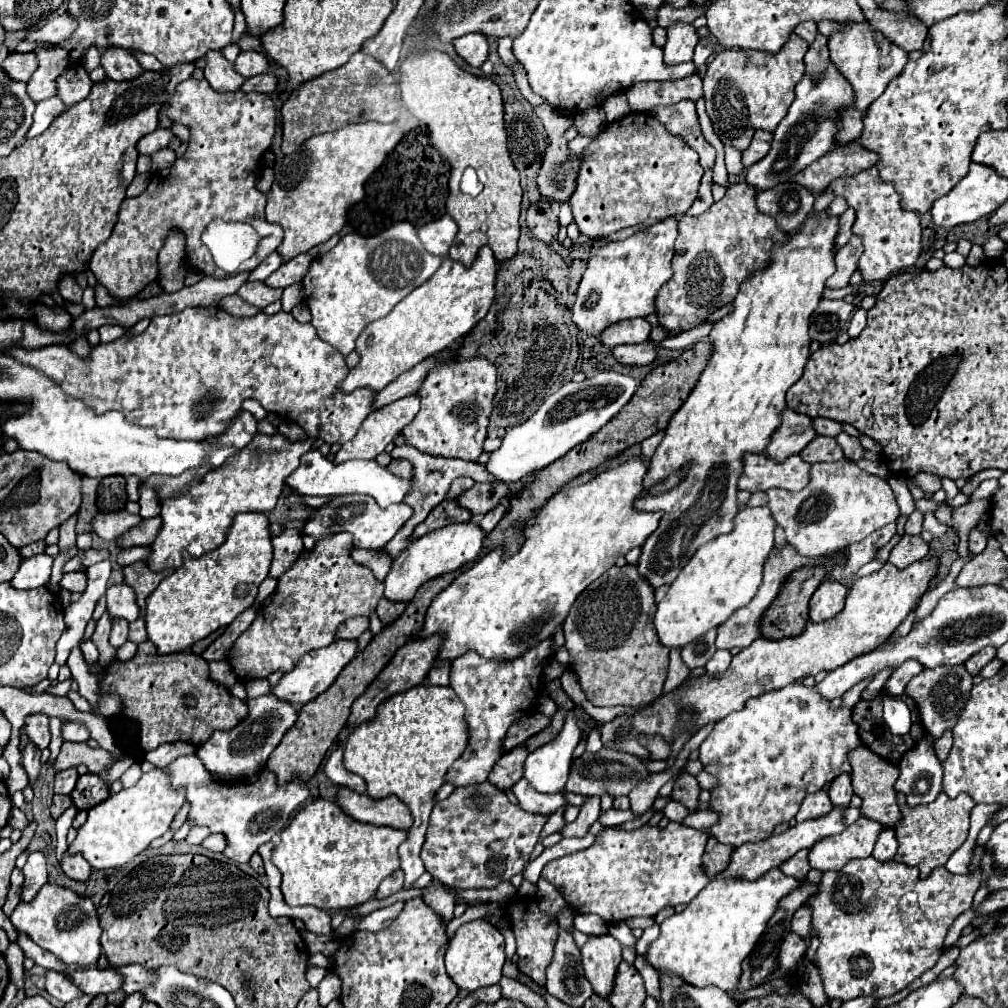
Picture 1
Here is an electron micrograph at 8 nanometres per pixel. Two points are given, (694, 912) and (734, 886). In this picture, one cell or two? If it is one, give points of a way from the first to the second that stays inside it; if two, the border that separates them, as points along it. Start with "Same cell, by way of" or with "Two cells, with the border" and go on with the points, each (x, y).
Same cell, by way of (694, 909)

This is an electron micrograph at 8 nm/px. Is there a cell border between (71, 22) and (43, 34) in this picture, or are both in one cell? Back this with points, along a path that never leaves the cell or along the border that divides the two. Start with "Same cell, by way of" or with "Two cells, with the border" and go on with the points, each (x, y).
Same cell, by way of (52, 35)

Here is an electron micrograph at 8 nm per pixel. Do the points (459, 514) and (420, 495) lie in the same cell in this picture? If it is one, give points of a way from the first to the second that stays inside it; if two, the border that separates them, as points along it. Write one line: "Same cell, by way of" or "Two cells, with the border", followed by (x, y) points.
Two cells, with the border (410, 540), (411, 533), (413, 533), (415, 527), (427, 518), (427, 515), (431, 509), (434, 509), (434, 506), (439, 505), (439, 503), (445, 500)

